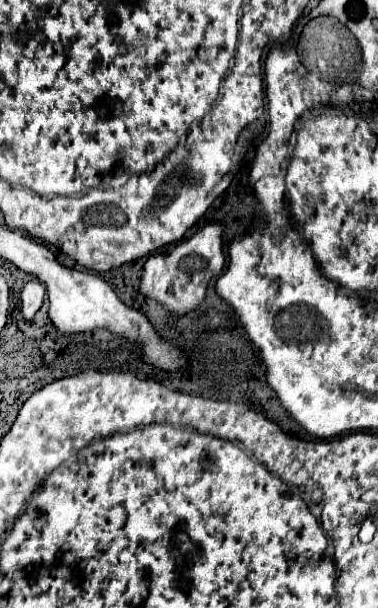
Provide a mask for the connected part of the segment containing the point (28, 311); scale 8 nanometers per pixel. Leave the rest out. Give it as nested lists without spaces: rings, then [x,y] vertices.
[[[31,279],[23,291],[21,291],[21,313],[25,317],[25,321],[31,321],[35,317],[35,313],[41,309],[43,305],[43,283],[37,279]]]

